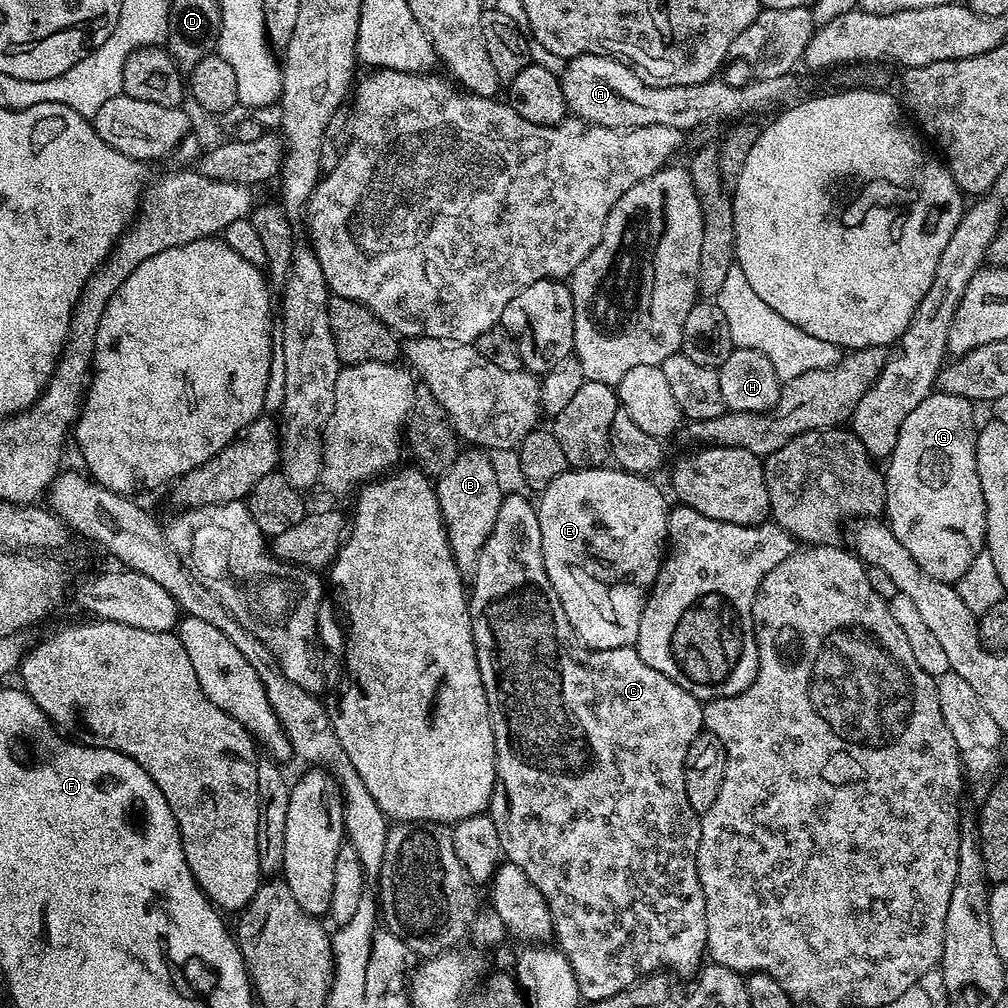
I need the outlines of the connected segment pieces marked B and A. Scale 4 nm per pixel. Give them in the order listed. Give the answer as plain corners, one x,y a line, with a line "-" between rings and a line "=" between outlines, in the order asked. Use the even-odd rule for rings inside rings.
475,446
465,447
458,454
458,458
454,458
454,466
443,472
435,485
454,562
460,572
475,573
478,554
482,554
482,546
492,533
492,527
498,518
498,506
506,495
498,486
491,455
=
582,54
571,57
565,63
559,78
562,94
566,94
568,111
577,120
607,128
670,126
676,132
688,134
691,128
710,120
732,122
737,118
751,117
748,116
751,112
781,109
798,97
805,97
808,84
796,75
795,71
791,71
778,78
753,78
746,86
726,86
723,78
690,86
650,86
620,60
598,54

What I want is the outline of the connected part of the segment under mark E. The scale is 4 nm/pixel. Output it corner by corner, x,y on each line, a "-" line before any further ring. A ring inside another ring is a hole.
616,466
572,468
558,474
558,478
539,493
536,517
550,586
554,586
554,594
558,594
558,602
562,602
562,610
566,610
576,639
593,650
635,645
644,603
666,555
670,504
648,480
651,479

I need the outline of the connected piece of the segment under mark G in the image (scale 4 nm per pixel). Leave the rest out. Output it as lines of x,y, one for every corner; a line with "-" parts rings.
936,390
932,395
927,396
922,402
918,402
918,407
914,409
906,418
906,422
902,422
902,426
898,430
898,442
894,446
891,456
887,457
886,471
884,472
884,489
886,490
886,498
884,499
884,512
886,513
886,523
891,528
894,538
898,538
898,542
902,542
902,546
906,546
906,550
910,550
910,558
914,558
914,562
918,562
918,566
922,566
922,570
926,570
926,574
930,574
930,578
938,578
942,582
955,585
956,581
962,578
962,574
966,574
966,570
970,570
970,562
974,562
974,558
980,552
985,551
986,541
986,502
982,498
982,486
978,482
978,462
976,461
976,433
978,431
978,419
972,413
974,408
973,401
966,398
958,398
951,396
945,392

